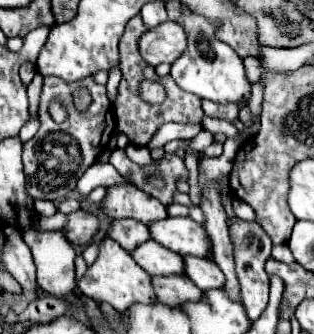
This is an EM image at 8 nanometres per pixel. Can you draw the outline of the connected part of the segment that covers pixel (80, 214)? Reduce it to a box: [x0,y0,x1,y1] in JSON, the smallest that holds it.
[63,211,99,245]

